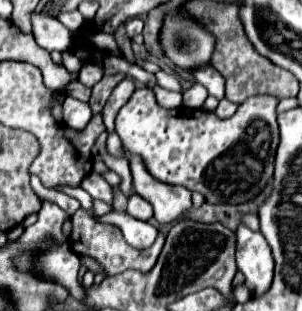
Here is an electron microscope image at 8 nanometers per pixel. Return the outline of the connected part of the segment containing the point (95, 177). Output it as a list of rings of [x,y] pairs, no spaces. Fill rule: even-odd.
[[[96,172],[88,174],[82,180],[80,188],[84,188],[92,198],[98,198],[98,200],[104,200],[104,202],[112,204],[112,188],[110,188],[110,184],[100,174],[96,174]]]

